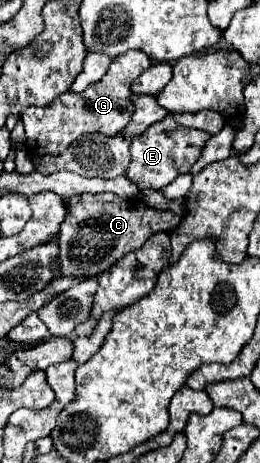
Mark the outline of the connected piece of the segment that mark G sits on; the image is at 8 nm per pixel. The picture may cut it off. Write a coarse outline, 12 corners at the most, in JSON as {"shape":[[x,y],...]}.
{"shape":[[131,50],[83,92],[27,108],[29,154],[61,154],[85,132],[119,134],[129,86],[151,60]]}

